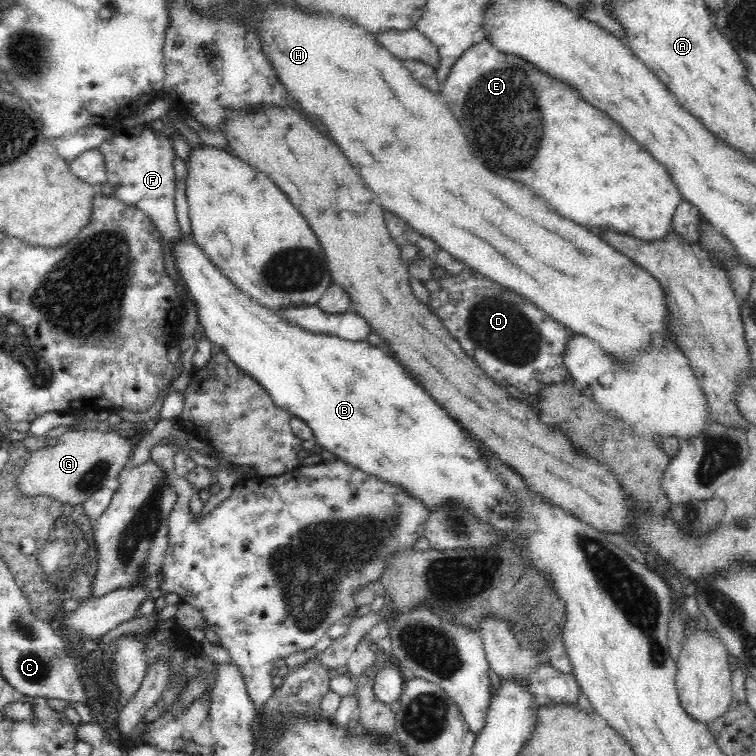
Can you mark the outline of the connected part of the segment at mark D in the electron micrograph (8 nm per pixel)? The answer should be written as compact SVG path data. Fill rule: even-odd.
M385 211L384 220L390 238L400 248L404 244L417 246L419 259L407 266L409 274L418 279L430 293L429 308L442 320L442 326L458 341L461 349L486 372L486 374L500 386L516 386L518 390L528 395L538 392L542 385L553 385L554 383L570 378L568 369L564 366L563 356L566 350L566 342L572 338L574 333L568 327L554 320L540 308L536 308L528 298L514 294L512 290L506 290L504 286L481 276L474 272L462 261L441 249L436 241L416 232L408 226L408 223L401 220L393 212ZM434 267L445 268L445 276L439 281L432 277L431 269Z

